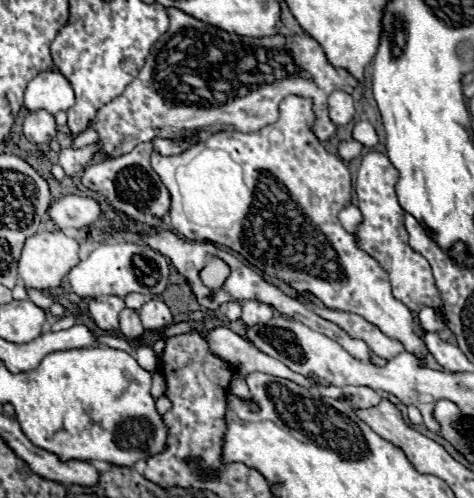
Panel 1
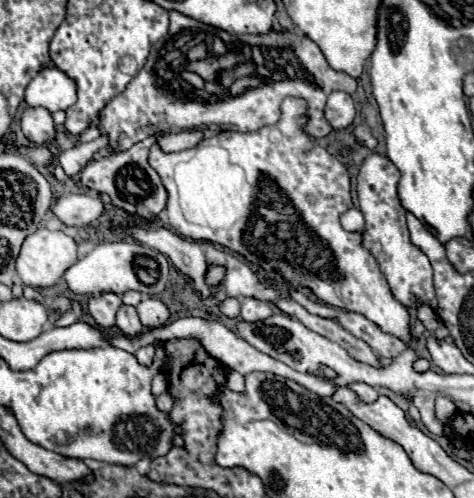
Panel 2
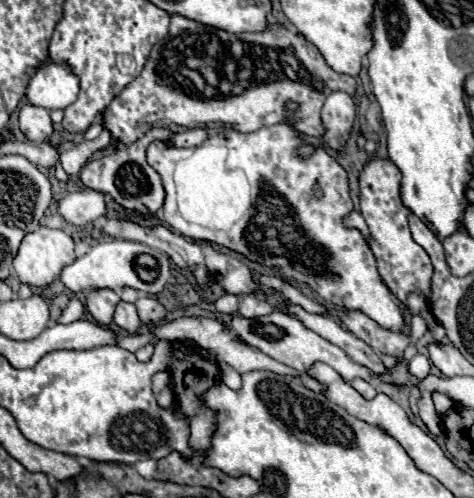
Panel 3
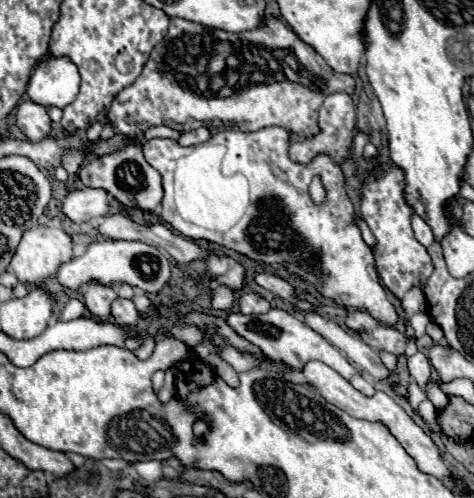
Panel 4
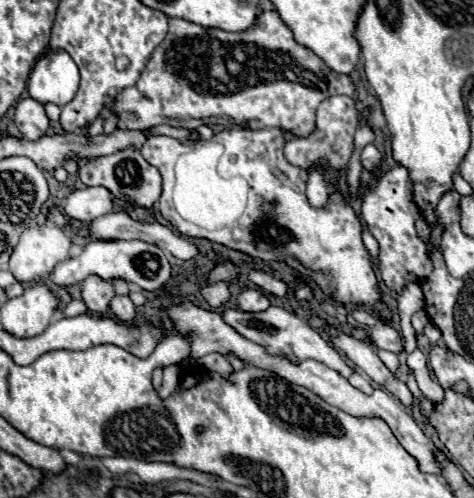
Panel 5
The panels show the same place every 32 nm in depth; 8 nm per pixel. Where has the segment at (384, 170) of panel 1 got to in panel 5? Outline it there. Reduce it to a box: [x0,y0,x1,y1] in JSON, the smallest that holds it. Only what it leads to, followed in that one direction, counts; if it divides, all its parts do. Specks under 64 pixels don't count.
[362,166,432,292]

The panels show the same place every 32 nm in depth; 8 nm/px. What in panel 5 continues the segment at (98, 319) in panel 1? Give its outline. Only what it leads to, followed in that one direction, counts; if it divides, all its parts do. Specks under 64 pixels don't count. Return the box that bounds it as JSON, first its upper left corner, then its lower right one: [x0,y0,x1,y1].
[80,276,114,314]

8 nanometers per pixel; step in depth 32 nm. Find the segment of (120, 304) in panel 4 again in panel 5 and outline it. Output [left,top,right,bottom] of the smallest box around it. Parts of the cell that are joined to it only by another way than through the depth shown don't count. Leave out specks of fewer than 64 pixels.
[110,294,136,322]

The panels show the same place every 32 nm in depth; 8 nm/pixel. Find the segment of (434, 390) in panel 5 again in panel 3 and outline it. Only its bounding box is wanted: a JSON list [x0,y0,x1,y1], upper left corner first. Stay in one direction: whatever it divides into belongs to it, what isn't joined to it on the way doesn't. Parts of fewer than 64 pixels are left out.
[432,392,452,416]

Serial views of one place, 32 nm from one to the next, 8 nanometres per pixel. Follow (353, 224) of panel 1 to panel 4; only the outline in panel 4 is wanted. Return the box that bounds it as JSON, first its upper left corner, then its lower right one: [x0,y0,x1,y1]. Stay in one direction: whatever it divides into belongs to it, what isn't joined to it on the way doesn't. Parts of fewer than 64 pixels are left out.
[354,216,376,250]

